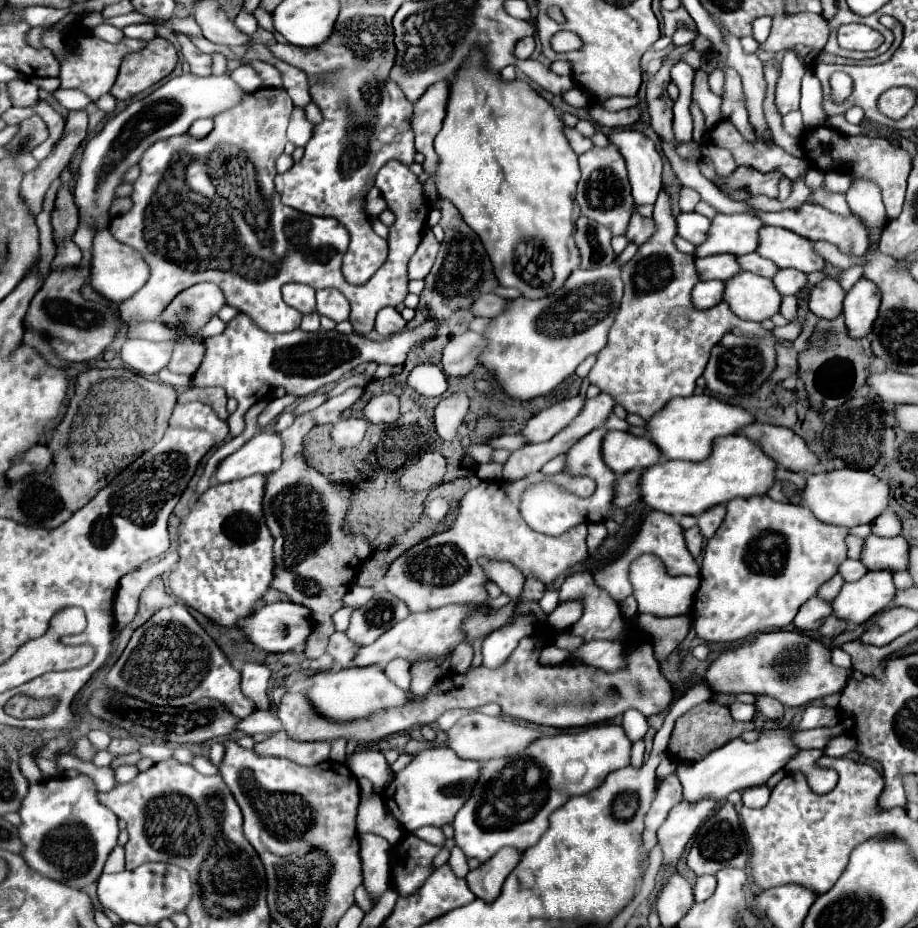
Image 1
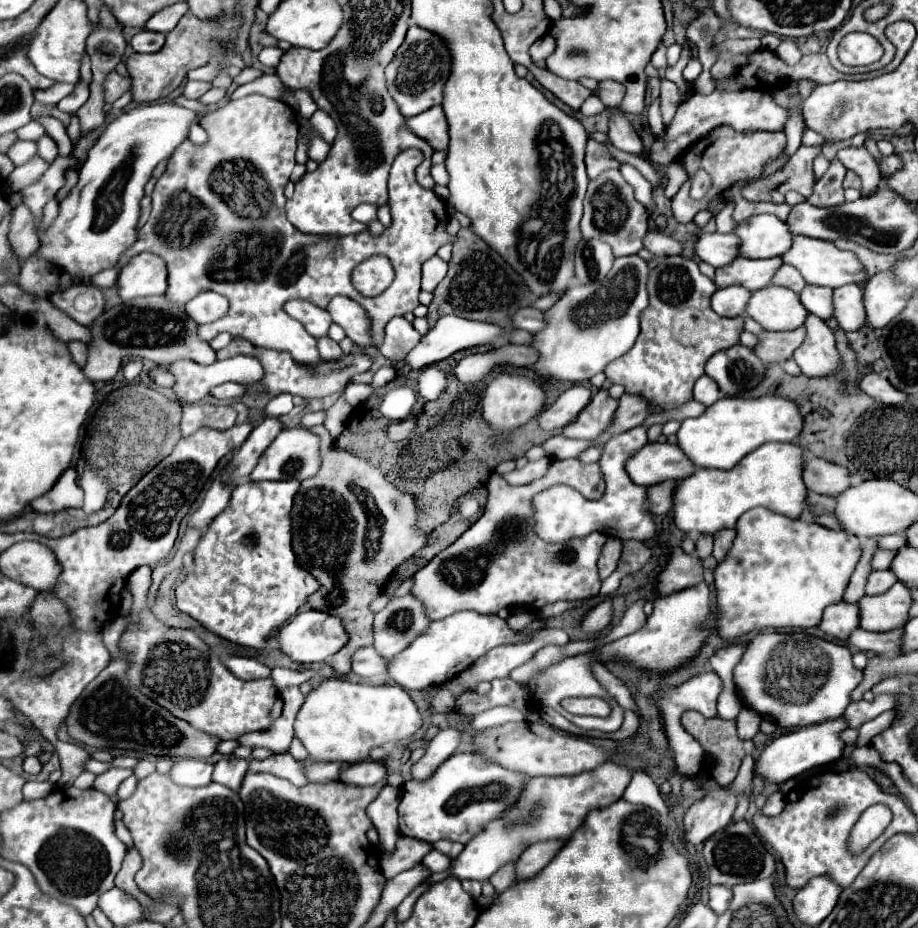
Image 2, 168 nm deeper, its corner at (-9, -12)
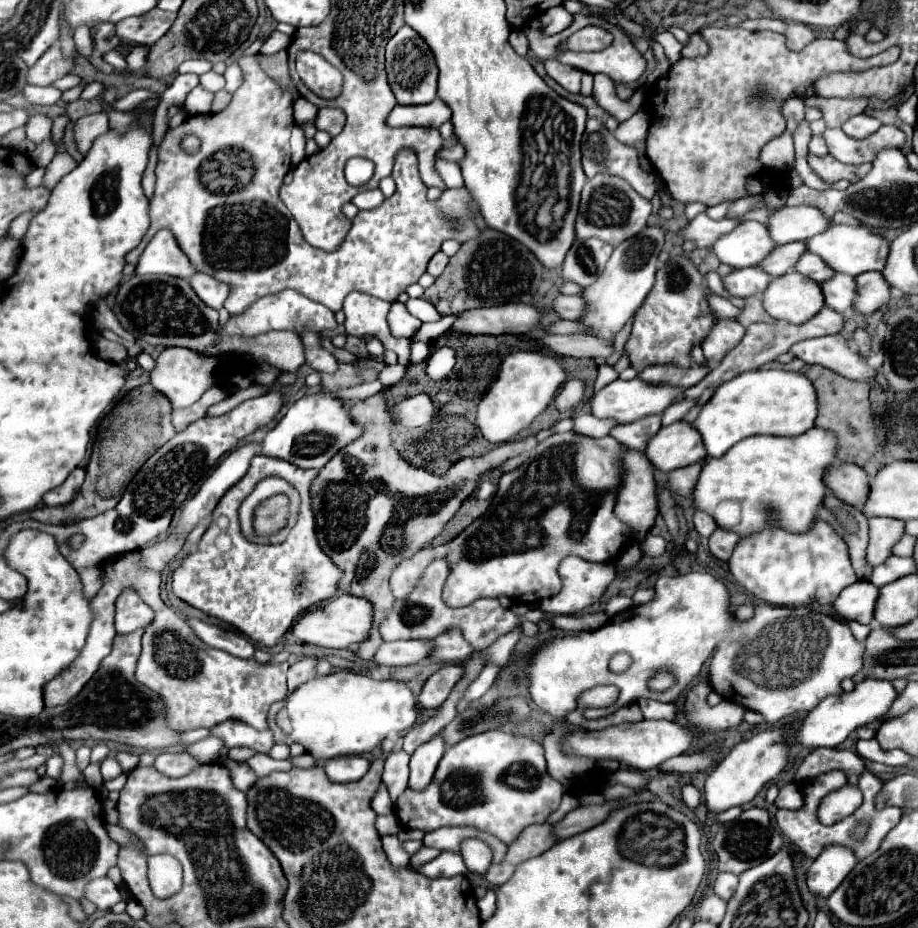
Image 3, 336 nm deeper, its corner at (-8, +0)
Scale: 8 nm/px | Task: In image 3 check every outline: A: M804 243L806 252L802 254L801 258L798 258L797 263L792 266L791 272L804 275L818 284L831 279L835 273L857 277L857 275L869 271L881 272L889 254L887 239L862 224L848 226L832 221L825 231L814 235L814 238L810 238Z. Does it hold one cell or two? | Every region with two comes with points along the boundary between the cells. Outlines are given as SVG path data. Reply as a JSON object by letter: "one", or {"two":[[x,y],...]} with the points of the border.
{"A":{"two":[[806,252],[809,251],[815,254],[835,272]]}}

